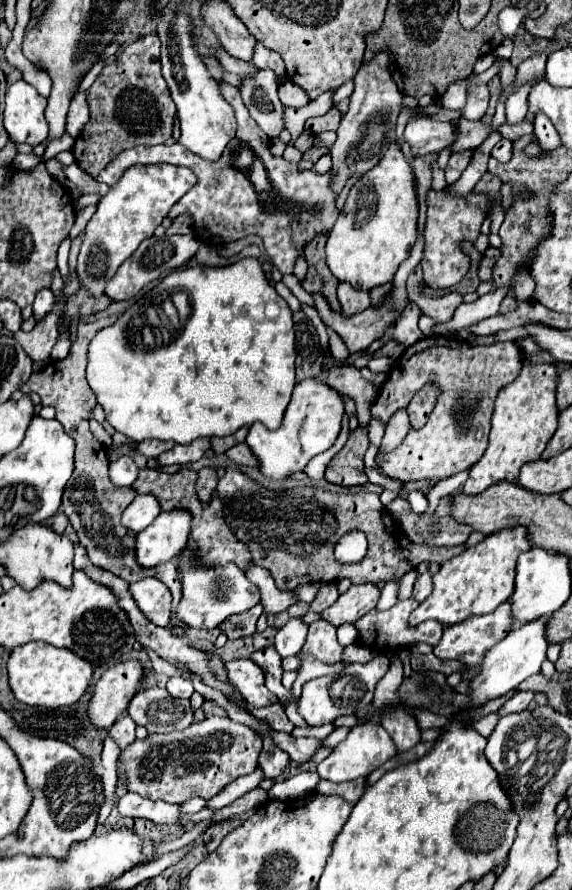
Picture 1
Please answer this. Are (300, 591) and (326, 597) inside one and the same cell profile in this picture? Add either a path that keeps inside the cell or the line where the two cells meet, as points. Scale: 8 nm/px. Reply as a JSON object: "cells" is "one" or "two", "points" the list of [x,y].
{"cells":"two","points":[[309,605],[312,603],[312,601],[314,601],[314,599],[316,599],[316,595],[318,594],[321,588],[321,584]]}

